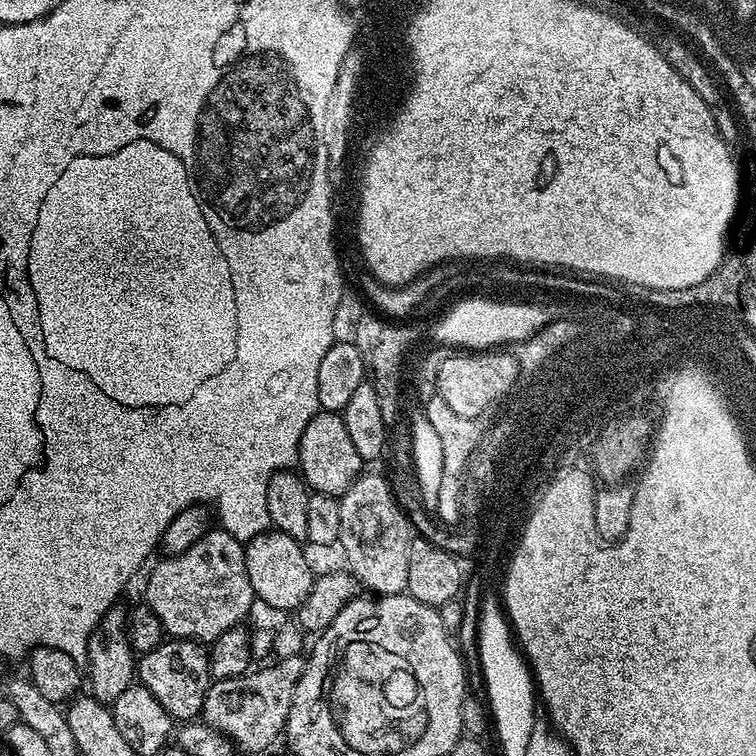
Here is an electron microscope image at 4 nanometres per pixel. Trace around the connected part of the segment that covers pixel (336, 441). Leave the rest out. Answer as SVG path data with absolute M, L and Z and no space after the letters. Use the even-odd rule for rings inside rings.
M321 410L316 413L314 418L310 418L310 426L306 426L306 430L302 430L298 472L313 493L340 498L351 484L362 475L362 469L365 464L366 462L358 454L356 447L354 447L354 441L350 439L350 433L346 430L346 422L343 415Z

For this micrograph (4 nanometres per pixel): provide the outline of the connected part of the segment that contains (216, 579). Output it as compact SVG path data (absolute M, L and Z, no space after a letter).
M209 530L205 536L198 538L198 542L194 542L194 546L190 546L190 550L186 550L186 554L178 554L177 556L169 556L161 559L161 564L153 563L151 565L152 573L148 576L148 585L144 588L144 596L146 606L160 620L160 625L165 630L169 637L177 640L198 640L201 642L211 642L218 639L222 634L226 634L226 630L231 628L239 628L245 623L244 619L248 616L248 611L251 610L252 604L257 603L254 590L250 586L250 574L246 574L246 554L244 553L245 545L238 538L231 536L229 532L223 530Z

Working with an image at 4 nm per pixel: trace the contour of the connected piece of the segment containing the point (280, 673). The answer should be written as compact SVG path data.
M303 655L291 656L269 663L264 666L269 668L261 672L252 670L238 678L213 682L206 694L203 723L217 728L237 749L266 751L279 736L281 739L284 723L290 714L290 702L294 702L294 690L298 686L298 678L302 678L305 663Z

